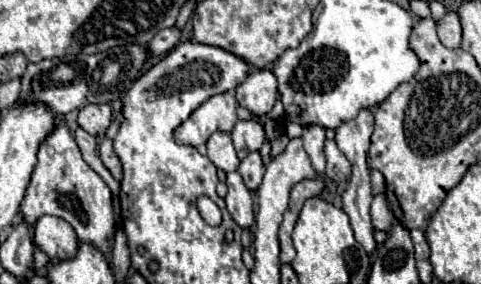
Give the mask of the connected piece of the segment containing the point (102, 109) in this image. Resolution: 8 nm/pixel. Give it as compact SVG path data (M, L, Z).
M90 103L78 111L78 125L94 137L104 137L110 121L112 121L112 107L108 103L104 105Z

